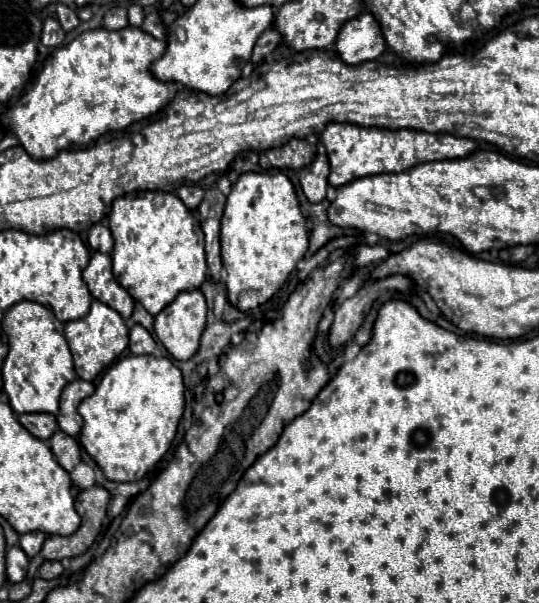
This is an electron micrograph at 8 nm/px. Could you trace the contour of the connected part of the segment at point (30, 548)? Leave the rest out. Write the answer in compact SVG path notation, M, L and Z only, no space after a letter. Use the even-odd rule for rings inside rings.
M31 531L31 533L21 535L19 545L21 545L21 549L27 553L27 557L35 557L35 555L41 551L41 545L43 545L45 537L47 537L47 535L41 533L41 531Z

